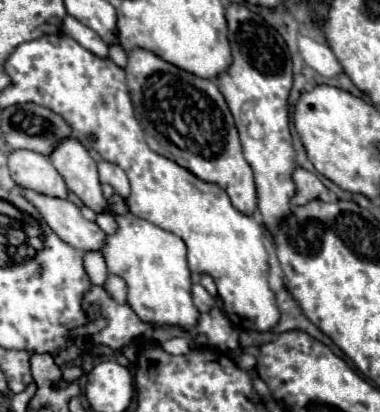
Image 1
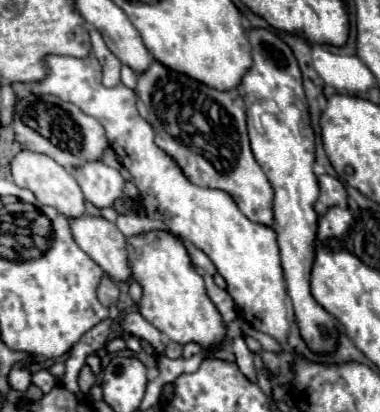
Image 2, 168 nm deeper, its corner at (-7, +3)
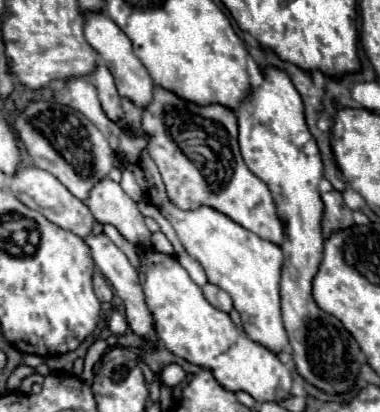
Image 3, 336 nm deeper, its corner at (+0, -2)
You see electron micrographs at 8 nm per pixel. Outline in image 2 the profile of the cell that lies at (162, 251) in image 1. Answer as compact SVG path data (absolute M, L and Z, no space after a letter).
M148 231L134 235L126 241L132 279L142 287L142 299L138 303L140 315L148 319L158 331L176 343L200 343L210 347L222 341L226 327L214 303L208 299L204 279L196 273L184 243L170 231Z

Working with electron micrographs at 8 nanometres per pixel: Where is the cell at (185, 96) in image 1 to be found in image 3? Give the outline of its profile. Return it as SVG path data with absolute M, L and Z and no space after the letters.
M155 86L153 102L143 110L141 130L151 134L147 150L161 172L171 204L181 210L195 210L199 206L215 208L263 240L277 246L283 242L283 224L277 216L275 200L267 184L241 158L233 110L219 104L197 106Z

